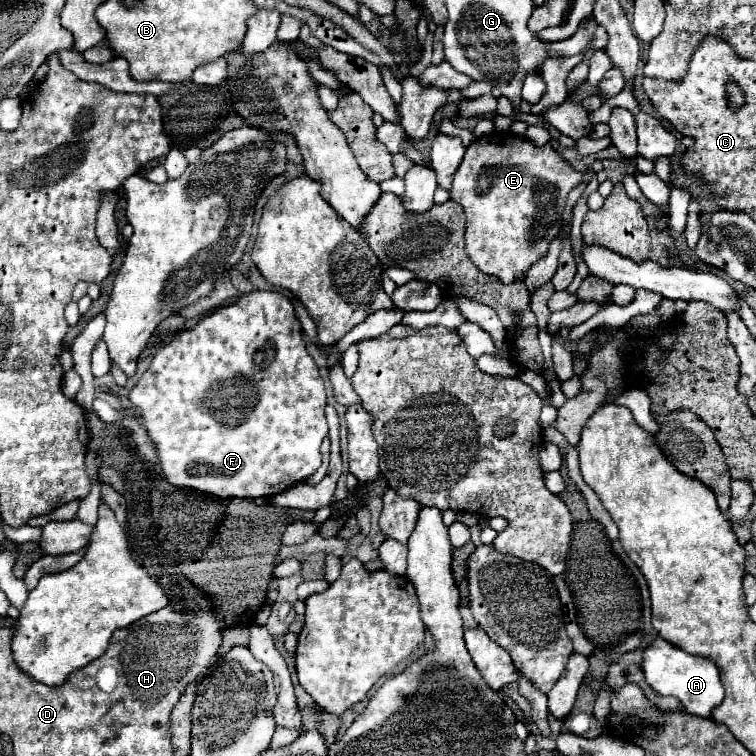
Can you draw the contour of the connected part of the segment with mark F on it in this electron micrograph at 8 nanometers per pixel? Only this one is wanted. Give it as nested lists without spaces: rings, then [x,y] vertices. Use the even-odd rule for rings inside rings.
[[[249,292],[243,294],[235,304],[221,306],[209,316],[205,316],[195,328],[181,330],[175,334],[175,338],[163,346],[153,362],[149,364],[147,372],[139,378],[135,388],[131,388],[131,402],[143,412],[143,424],[157,444],[159,462],[163,468],[163,474],[167,480],[175,480],[177,488],[191,488],[203,494],[211,494],[217,498],[261,498],[261,496],[275,496],[289,486],[295,486],[303,480],[307,480],[319,466],[321,466],[321,454],[319,446],[323,438],[327,436],[327,420],[325,420],[325,386],[319,376],[319,370],[313,362],[313,358],[307,352],[301,324],[295,316],[293,304],[287,296],[279,292]]]

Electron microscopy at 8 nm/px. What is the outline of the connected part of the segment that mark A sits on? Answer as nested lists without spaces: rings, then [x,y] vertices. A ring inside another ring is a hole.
[[[657,638],[649,648],[645,648],[643,664],[647,684],[661,696],[675,696],[683,710],[701,718],[711,718],[713,708],[717,708],[725,698],[725,688],[719,678],[719,668],[715,662],[703,656],[691,656],[683,652],[681,648],[665,642],[663,638]]]

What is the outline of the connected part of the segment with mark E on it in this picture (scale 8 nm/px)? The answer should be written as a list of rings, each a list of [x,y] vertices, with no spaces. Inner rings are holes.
[[[495,132],[475,140],[467,148],[451,186],[451,200],[465,210],[465,252],[469,260],[483,274],[495,276],[503,284],[525,280],[529,268],[547,254],[551,240],[559,234],[567,194],[581,182],[589,182],[589,176],[575,172],[549,144],[537,148],[529,140],[507,132]]]

